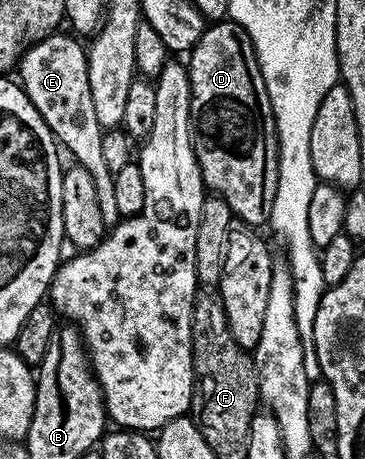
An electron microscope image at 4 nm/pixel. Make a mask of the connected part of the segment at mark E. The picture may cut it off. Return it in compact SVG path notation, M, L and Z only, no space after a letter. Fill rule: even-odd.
M64 33L50 34L20 55L18 81L34 108L38 108L38 116L46 120L57 143L65 151L68 149L72 153L71 161L90 172L94 188L98 191L98 208L102 208L102 220L105 227L111 228L121 220L121 216L114 196L114 171L106 168L102 153L105 127L98 124L98 115L94 113L94 99L90 97L88 56L79 37Z

